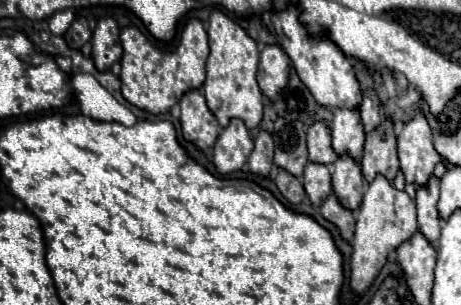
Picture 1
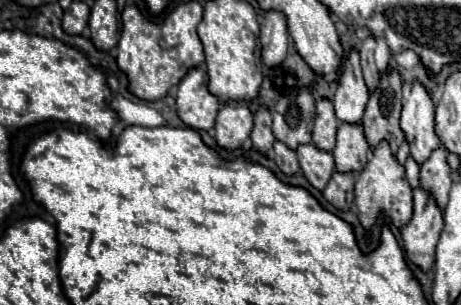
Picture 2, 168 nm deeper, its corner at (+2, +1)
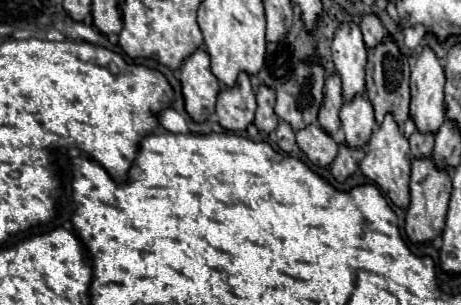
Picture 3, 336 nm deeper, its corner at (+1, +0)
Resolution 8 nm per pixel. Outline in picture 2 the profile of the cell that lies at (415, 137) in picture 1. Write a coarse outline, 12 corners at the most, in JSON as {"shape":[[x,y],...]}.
{"shape":[[413,83],[403,103],[401,129],[411,157],[423,163],[441,145],[435,103]]}

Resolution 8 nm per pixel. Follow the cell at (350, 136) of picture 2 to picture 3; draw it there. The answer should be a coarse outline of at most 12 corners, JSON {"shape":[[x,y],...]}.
{"shape":[[366,96],[340,110],[344,144],[362,148],[374,130],[374,110]]}

